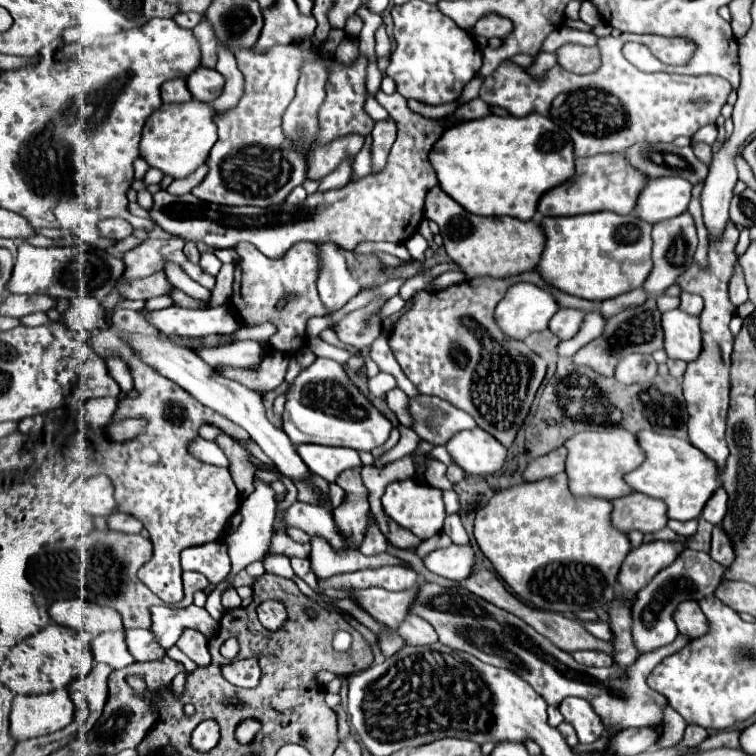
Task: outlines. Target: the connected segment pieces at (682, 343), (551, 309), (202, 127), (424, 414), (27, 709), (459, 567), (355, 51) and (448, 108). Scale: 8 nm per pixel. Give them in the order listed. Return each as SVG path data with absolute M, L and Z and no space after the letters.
M680 309L662 313L662 329L664 329L664 349L670 359L694 361L702 351L700 325L698 317L686 315Z
M516 283L506 291L504 299L498 303L498 307L494 311L494 319L504 335L508 335L510 339L516 339L516 341L524 341L530 333L544 331L548 327L550 317L556 311L558 311L558 305L548 291L538 289L532 283Z
M200 101L162 105L156 109L144 125L140 141L140 157L150 165L160 169L172 179L184 179L194 173L210 155L210 149L218 141L214 125L214 109Z
M416 395L408 399L408 413L412 417L412 431L432 443L432 445L446 445L450 437L454 437L462 429L474 429L476 421L466 411L454 407L452 403L430 397L430 395Z
M66 689L44 695L16 695L10 713L10 735L16 741L64 729L74 719L74 703Z
M450 545L450 547L428 553L422 561L428 571L440 577L458 581L458 579L468 577L468 573L472 571L474 559L476 557L470 545Z
M345 39L337 48L335 58L342 63L351 63L359 55L359 46L357 41Z
M408 99L408 107L412 111L416 111L418 115L422 117L430 117L430 119L440 119L440 117L446 117L448 113L452 113L454 109L457 109L460 103L452 101L452 103L446 103L446 105L426 105L426 103L420 103L420 101L414 101L414 99Z

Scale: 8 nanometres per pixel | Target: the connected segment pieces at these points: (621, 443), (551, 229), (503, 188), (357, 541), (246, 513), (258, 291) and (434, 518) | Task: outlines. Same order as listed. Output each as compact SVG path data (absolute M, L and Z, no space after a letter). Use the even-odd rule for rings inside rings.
M624 429L614 431L586 431L578 433L564 443L568 449L566 457L566 475L568 475L568 489L576 497L602 497L602 499L616 499L632 493L632 489L624 483L624 475L636 469L642 461L642 449L638 447L636 435Z
M600 211L574 217L542 217L540 227L546 235L546 245L538 273L548 285L568 295L590 301L612 299L628 289L642 287L652 269L652 225L640 221L634 213L616 215Z
M530 113L526 117L488 115L482 119L458 123L442 133L428 157L438 175L440 189L444 189L444 193L448 193L466 211L490 217L510 215L522 221L530 221L536 215L538 199L548 189L568 181L574 173L574 149L570 135L538 113Z
M361 468L343 471L336 483L345 490L344 501L332 510L334 521L348 547L358 549L370 525L368 491L361 479Z
M258 481L254 487L256 487L254 493L250 497L246 497L244 503L242 503L242 507L240 507L240 513L242 513L240 529L228 533L226 539L224 539L226 545L228 545L228 555L230 555L231 560L231 572L229 573L231 583L228 588L233 587L232 582L240 569L244 569L246 565L250 565L252 561L262 559L266 555L268 547L270 547L272 523L274 523L274 517L276 517L276 503L274 503L272 489L270 489L268 483Z
M252 243L236 245L240 261L234 275L232 305L248 325L274 323L278 333L270 337L270 349L290 353L298 351L306 341L306 321L316 315L328 313L316 291L316 243L296 243L282 259L268 259ZM286 299L284 309L276 309L276 301Z
M404 479L404 481L390 483L382 495L382 507L398 525L410 529L420 539L428 539L440 533L444 517L446 517L440 489L428 487L426 483L418 483L416 479Z

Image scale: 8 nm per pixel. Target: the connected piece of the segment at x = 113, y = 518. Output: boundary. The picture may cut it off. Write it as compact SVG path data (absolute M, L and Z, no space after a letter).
M120 511L110 513L110 515L106 517L106 523L108 523L110 529L122 531L122 533L140 533L140 529L142 529L142 523L140 523L136 517L124 515L124 513L120 513Z

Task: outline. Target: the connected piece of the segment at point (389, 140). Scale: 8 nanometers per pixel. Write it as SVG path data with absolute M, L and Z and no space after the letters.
M392 119L380 121L380 123L374 125L374 131L372 131L372 147L370 147L372 173L380 173L384 169L394 139L396 139L396 125L394 125Z

